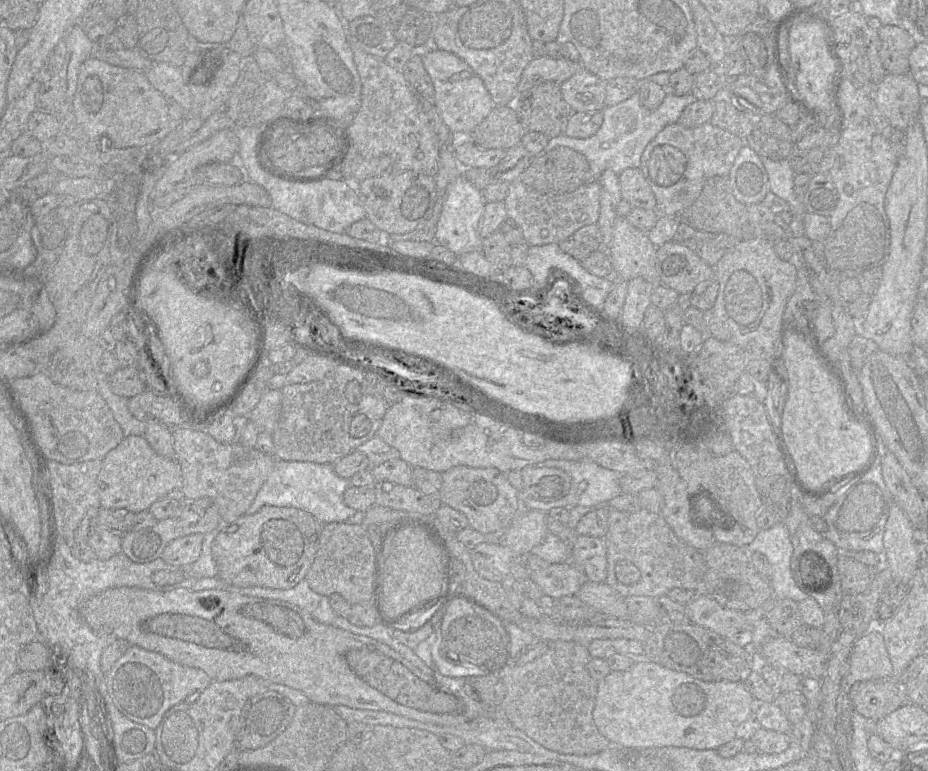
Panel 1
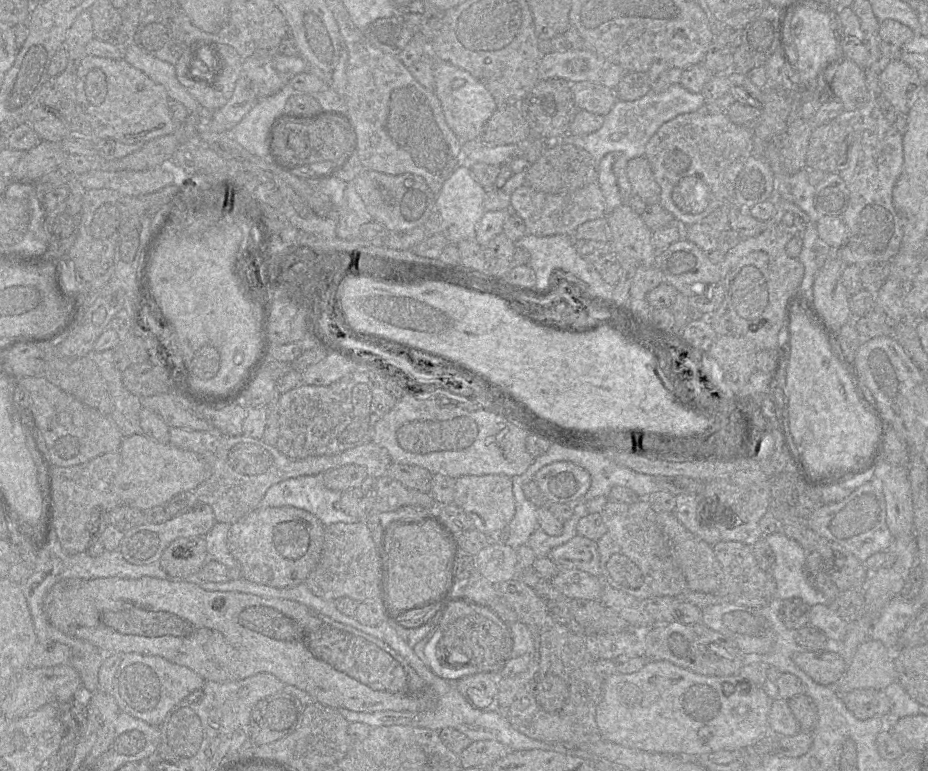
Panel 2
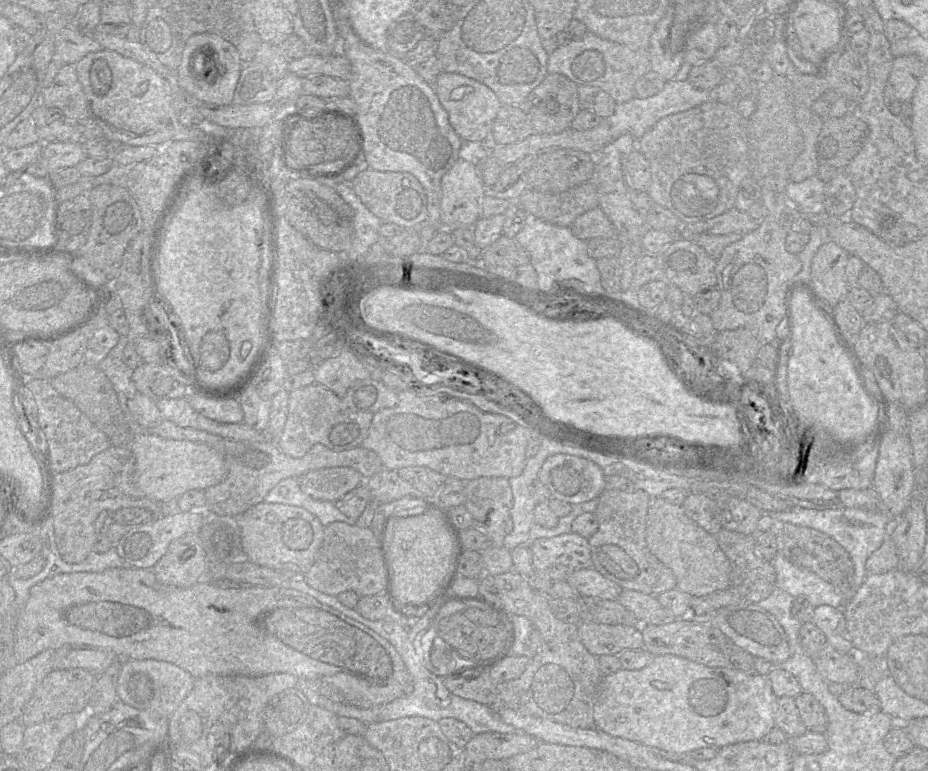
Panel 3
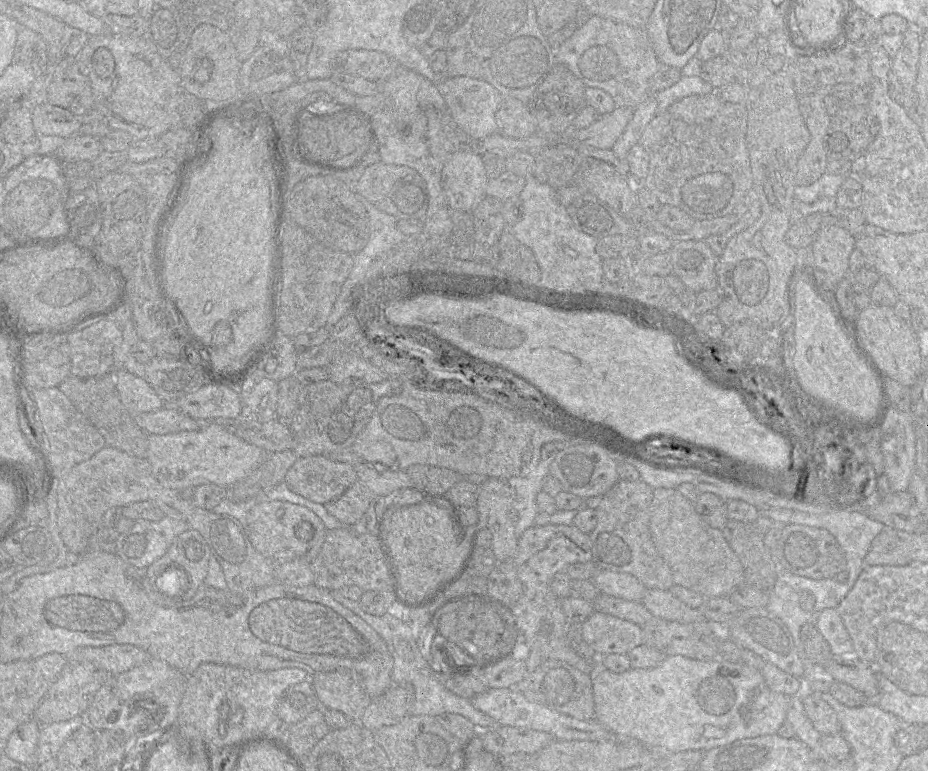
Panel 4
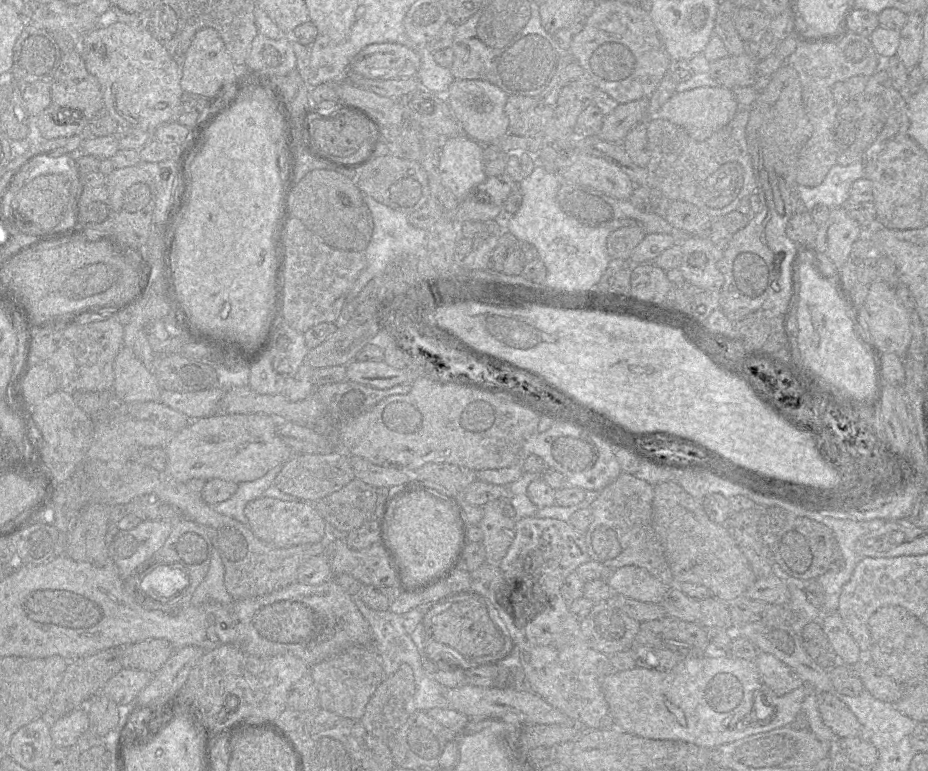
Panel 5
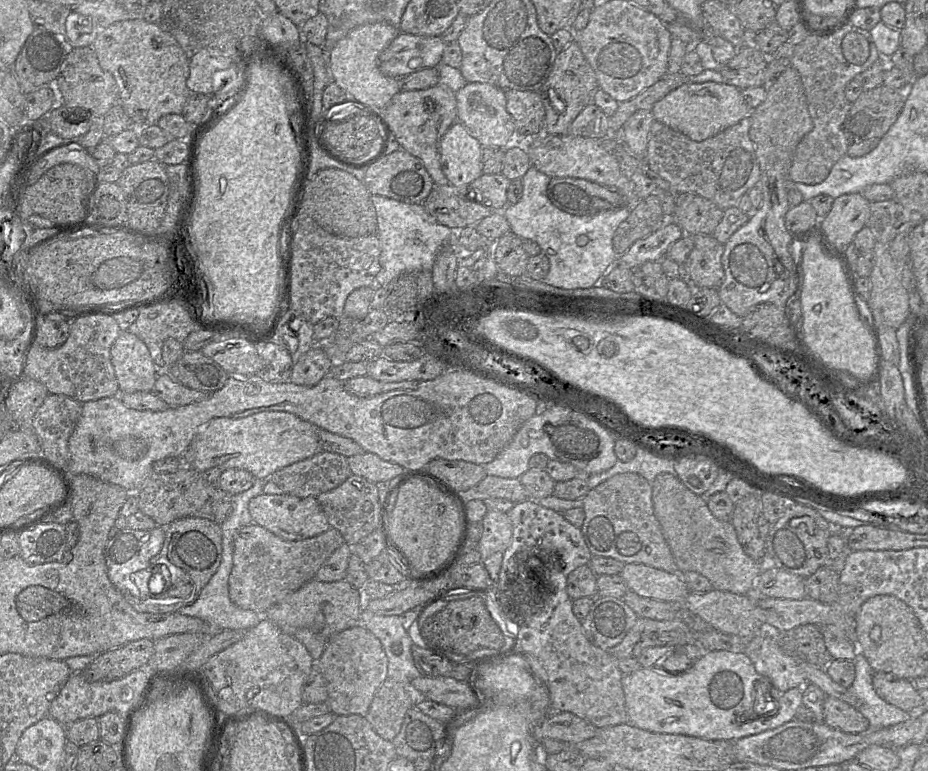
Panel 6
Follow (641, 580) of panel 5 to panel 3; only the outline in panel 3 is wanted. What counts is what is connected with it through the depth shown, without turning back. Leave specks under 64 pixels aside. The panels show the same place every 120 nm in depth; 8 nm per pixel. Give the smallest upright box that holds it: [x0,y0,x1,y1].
[566,569,622,600]

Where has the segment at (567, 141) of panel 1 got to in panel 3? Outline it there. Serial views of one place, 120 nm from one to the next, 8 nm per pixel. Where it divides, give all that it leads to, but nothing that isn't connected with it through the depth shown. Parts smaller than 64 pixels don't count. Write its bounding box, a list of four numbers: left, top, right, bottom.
[603,79,709,141]

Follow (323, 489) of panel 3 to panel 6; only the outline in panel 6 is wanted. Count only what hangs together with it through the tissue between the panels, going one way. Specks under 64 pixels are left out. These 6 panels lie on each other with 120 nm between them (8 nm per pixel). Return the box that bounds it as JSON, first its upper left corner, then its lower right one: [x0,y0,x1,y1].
[270,451,351,498]

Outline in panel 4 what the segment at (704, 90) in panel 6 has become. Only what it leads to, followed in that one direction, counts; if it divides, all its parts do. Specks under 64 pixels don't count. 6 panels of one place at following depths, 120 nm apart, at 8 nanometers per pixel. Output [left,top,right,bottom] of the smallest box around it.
[667,93,723,124]

